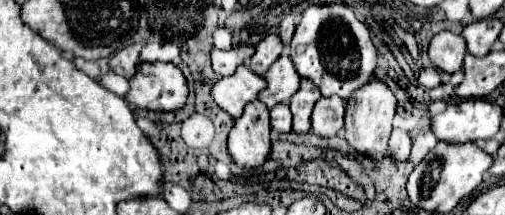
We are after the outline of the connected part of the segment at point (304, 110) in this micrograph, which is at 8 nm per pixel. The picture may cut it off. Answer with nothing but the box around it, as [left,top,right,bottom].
[291,78,321,132]

